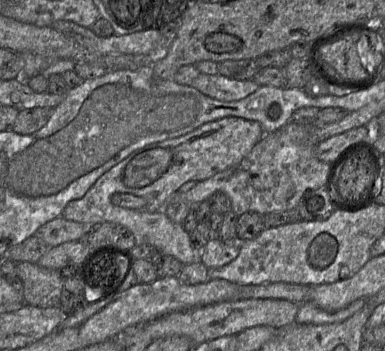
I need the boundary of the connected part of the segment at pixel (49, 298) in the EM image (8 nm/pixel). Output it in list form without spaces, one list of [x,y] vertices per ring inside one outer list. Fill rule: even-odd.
[[[18,262],[17,276],[23,284],[23,302],[34,307],[59,306],[64,278],[59,270],[37,263]]]

